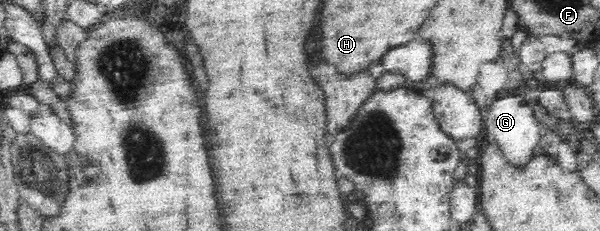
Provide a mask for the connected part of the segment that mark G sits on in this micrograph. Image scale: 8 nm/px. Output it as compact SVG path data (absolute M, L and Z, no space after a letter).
M503 90L495 99L484 115L484 134L482 141L495 144L501 150L502 156L513 168L525 169L531 161L539 141L543 137L540 132L539 121L535 119L533 111L525 103L525 97L519 97L516 91Z

